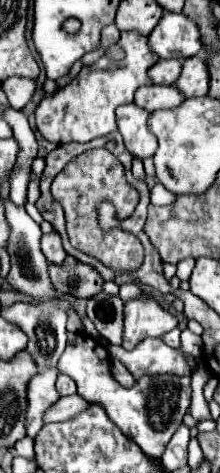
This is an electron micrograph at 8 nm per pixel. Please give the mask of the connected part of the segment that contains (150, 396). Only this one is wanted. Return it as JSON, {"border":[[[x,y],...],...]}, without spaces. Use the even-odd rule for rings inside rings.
{"border":[[[69,333],[65,353],[59,359],[59,371],[77,383],[77,393],[89,403],[101,403],[109,419],[133,439],[145,455],[161,457],[165,445],[183,423],[191,407],[191,375],[143,375],[133,387],[123,387],[110,369],[107,349],[85,333]]]}

